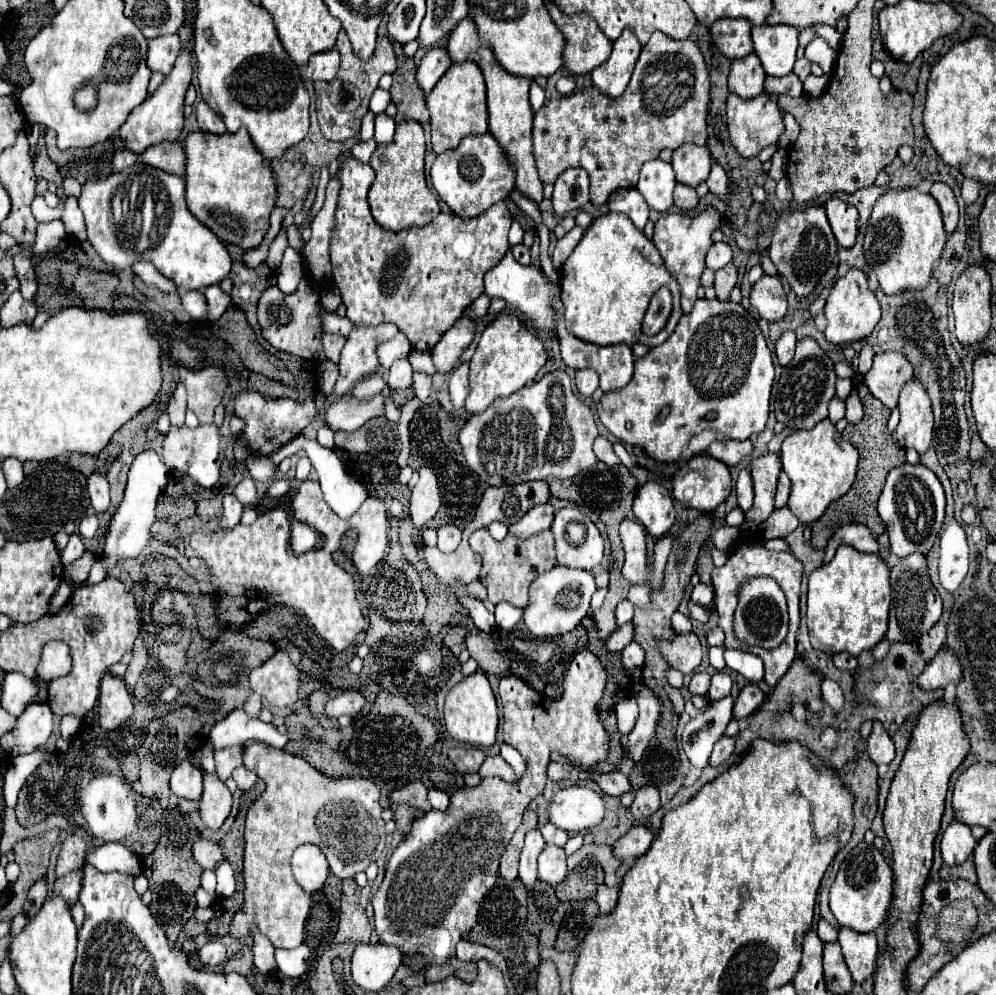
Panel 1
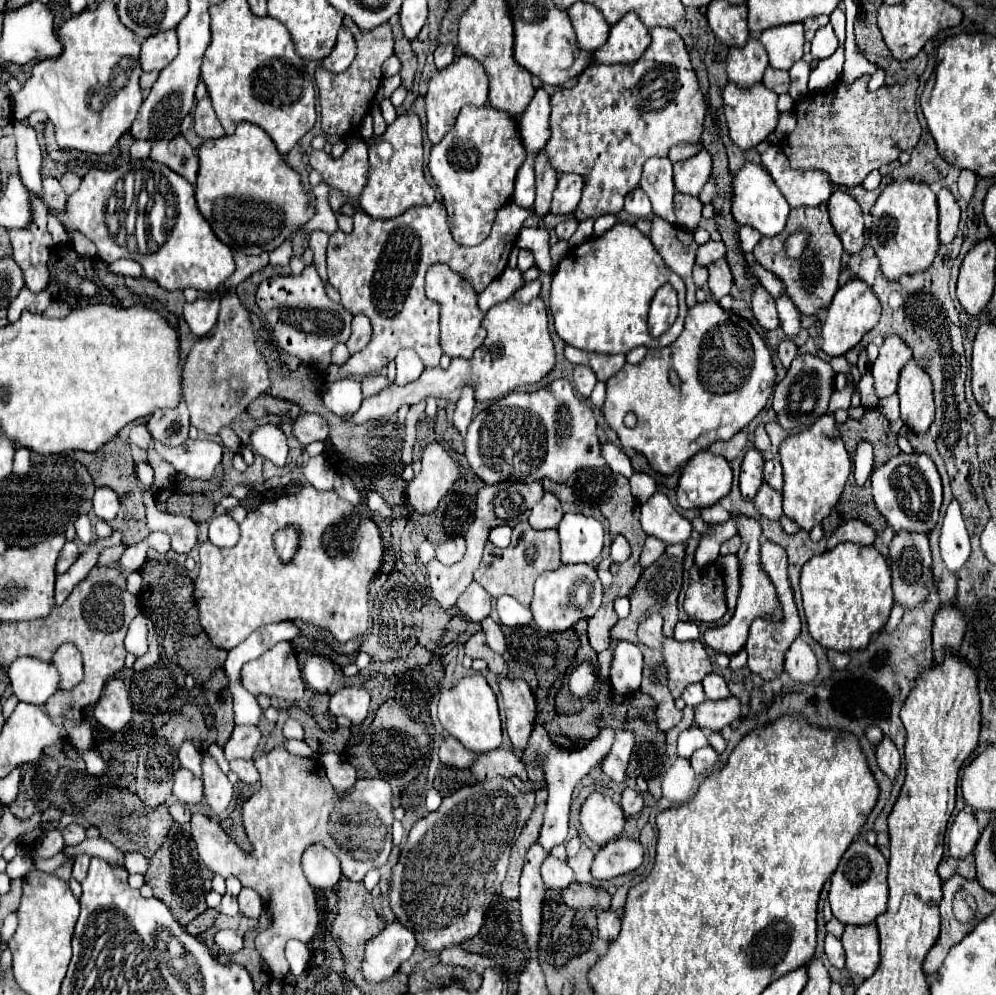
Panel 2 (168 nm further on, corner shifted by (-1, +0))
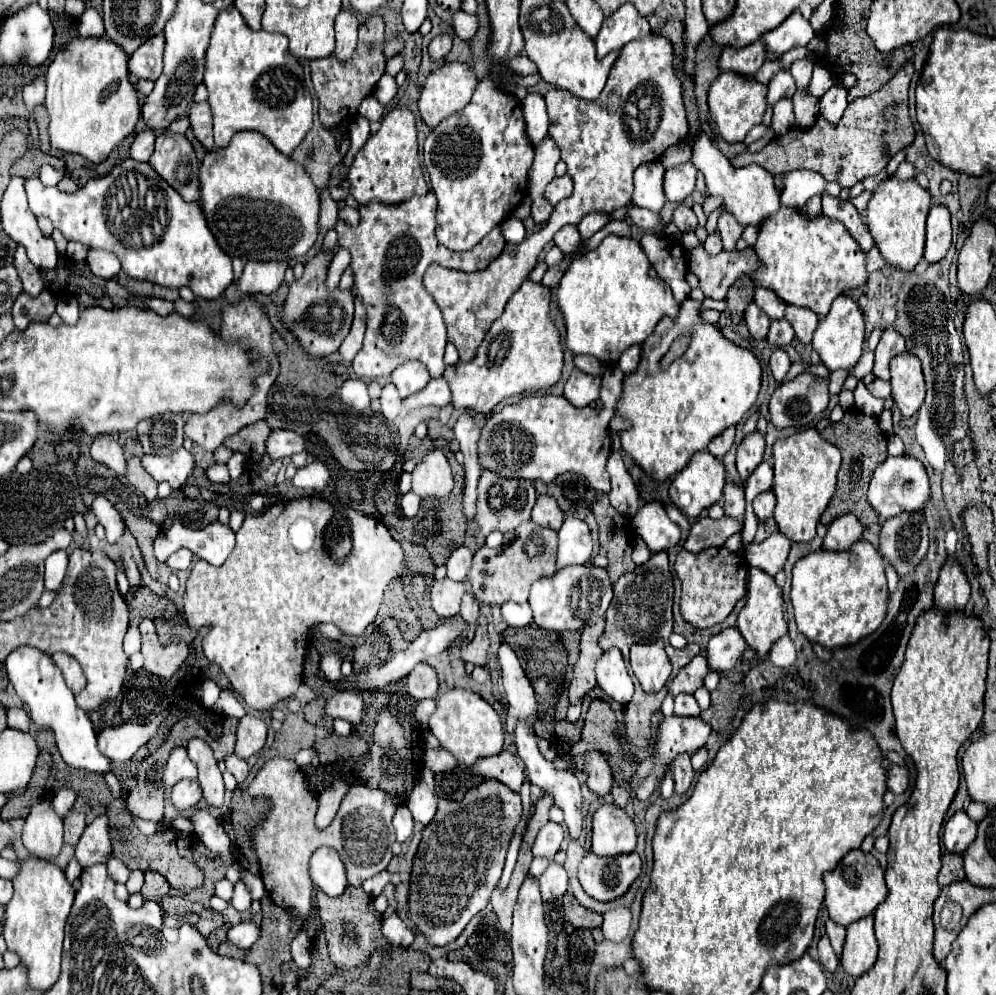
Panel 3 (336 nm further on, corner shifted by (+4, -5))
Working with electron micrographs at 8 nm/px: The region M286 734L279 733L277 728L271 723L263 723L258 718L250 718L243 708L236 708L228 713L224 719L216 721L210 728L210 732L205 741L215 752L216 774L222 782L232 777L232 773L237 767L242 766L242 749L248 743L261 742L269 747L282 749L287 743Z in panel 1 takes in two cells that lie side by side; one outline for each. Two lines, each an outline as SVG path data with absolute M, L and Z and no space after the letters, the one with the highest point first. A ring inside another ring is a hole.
M236 708L224 719L216 721L205 741L213 751L261 742L269 747L282 749L287 743L286 734L279 733L271 723L250 718L243 708Z
M245 745L226 747L215 752L216 774L222 782L232 777L237 767L242 766L242 749Z

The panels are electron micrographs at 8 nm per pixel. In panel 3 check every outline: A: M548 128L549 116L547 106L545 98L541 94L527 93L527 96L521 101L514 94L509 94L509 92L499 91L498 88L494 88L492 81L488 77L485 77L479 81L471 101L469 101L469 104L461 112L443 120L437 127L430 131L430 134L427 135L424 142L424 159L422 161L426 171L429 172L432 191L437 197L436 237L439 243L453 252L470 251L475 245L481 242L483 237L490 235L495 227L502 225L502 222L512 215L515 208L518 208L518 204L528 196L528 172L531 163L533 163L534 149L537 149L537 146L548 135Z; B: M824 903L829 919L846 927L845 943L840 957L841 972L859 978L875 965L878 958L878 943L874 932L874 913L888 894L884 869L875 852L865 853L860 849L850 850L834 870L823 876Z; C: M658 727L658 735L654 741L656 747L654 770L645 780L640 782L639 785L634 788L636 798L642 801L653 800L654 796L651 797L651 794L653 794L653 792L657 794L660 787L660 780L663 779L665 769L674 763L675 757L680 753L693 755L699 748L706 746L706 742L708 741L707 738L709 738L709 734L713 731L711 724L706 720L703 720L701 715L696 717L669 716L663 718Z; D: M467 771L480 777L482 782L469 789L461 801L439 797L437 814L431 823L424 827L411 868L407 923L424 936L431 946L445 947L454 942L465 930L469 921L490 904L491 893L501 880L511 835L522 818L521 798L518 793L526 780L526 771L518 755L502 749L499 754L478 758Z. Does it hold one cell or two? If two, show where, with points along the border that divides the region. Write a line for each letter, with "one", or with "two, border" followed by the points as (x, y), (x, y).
A: two, border (522, 101), (521, 115), (525, 127), (524, 132), (528, 142), (534, 148)
B: two, border (873, 915), (857, 919), (846, 927)
C: one
D: two, border (482, 781), (501, 781), (518, 792)

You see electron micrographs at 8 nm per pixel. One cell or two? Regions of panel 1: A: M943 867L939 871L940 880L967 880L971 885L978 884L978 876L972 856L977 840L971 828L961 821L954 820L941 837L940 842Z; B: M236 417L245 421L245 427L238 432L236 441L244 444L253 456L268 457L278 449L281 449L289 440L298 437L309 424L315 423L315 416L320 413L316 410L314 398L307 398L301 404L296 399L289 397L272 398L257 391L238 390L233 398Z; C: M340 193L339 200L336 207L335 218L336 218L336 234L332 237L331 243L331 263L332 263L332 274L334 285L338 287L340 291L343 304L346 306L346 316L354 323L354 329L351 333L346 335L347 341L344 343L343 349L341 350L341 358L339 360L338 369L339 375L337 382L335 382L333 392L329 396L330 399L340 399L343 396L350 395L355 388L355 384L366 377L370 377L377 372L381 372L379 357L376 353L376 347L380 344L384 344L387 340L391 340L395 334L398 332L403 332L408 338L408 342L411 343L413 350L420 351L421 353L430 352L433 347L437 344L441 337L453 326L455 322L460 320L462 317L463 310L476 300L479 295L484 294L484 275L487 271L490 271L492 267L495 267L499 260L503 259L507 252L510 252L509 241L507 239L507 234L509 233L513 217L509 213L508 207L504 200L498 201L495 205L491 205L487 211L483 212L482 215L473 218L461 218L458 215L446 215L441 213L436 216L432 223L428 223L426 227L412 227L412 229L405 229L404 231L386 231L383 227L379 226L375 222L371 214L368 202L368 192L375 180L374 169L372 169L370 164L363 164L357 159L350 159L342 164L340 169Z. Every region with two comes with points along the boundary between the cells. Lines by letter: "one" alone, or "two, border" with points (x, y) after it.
A: two, border (972, 856), (958, 865), (943, 864)
B: one
C: two, border (354, 326), (392, 322), (398, 331)

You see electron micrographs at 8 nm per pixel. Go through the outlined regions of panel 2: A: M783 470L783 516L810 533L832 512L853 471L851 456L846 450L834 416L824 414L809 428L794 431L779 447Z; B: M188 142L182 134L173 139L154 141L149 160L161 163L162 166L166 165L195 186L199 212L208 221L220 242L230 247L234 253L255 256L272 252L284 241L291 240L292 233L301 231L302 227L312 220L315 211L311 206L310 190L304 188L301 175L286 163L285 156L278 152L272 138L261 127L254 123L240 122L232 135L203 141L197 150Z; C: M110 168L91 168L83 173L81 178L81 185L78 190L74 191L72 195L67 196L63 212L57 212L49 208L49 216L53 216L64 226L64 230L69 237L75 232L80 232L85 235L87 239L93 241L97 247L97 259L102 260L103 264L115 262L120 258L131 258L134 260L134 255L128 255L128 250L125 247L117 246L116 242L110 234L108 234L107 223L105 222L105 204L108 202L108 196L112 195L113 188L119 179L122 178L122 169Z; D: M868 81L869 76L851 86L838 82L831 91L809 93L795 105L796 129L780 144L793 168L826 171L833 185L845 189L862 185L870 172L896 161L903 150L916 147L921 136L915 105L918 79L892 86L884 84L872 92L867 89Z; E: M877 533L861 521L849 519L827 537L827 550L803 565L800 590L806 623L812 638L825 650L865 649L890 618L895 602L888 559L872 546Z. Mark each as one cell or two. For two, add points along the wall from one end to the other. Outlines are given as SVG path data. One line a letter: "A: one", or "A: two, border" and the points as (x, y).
A: one
B: two, border (197, 150), (198, 167), (195, 185)
C: one
D: one
E: two, border (871, 546), (846, 541), (827, 550)

